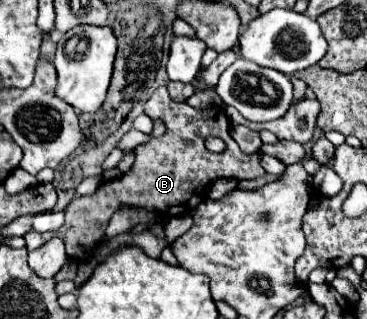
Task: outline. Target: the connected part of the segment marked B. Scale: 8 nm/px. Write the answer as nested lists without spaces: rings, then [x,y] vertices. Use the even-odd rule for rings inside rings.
[[[159,87],[145,103],[145,113],[151,119],[163,119],[167,131],[161,137],[137,145],[137,149],[133,151],[135,163],[125,175],[101,183],[101,187],[93,195],[77,197],[67,205],[65,223],[57,231],[51,231],[53,237],[63,239],[67,247],[67,257],[71,259],[89,257],[97,241],[105,235],[105,227],[119,205],[139,205],[145,209],[161,207],[161,213],[165,215],[185,215],[201,203],[203,191],[209,187],[211,181],[219,177],[259,179],[267,175],[267,171],[259,165],[259,153],[241,155],[241,149],[229,135],[229,119],[223,107],[193,109],[187,103],[171,101],[167,89]],[[209,135],[219,135],[219,139],[225,141],[225,151],[221,153],[209,151],[205,147],[205,139]]]

